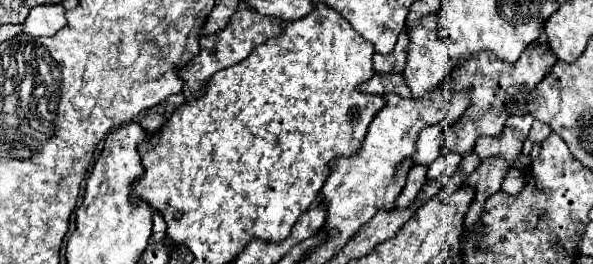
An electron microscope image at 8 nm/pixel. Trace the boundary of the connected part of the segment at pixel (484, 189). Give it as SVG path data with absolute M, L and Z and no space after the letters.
M491 157L489 161L483 161L469 177L467 181L463 183L463 187L471 187L475 191L475 199L465 215L465 233L471 233L483 213L483 207L485 207L485 201L489 195L497 193L501 183L503 183L503 177L507 173L507 163L503 159L495 159Z

